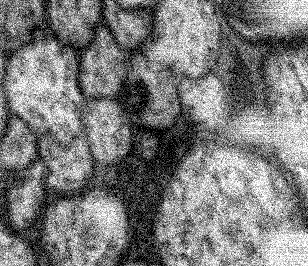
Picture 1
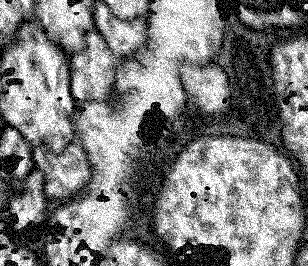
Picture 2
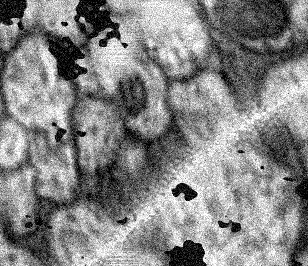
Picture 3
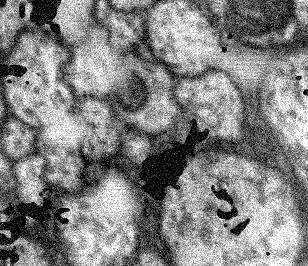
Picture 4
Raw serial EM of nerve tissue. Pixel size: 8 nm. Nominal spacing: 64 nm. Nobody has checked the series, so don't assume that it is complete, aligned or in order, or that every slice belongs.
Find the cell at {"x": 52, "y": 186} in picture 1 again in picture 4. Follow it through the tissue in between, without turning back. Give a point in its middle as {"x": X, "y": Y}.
{"x": 66, "y": 161}

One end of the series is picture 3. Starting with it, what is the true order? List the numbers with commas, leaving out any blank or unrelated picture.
3, 4, 1, 2

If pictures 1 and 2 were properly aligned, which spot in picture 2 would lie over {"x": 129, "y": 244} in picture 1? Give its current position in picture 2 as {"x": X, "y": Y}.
{"x": 125, "y": 224}

